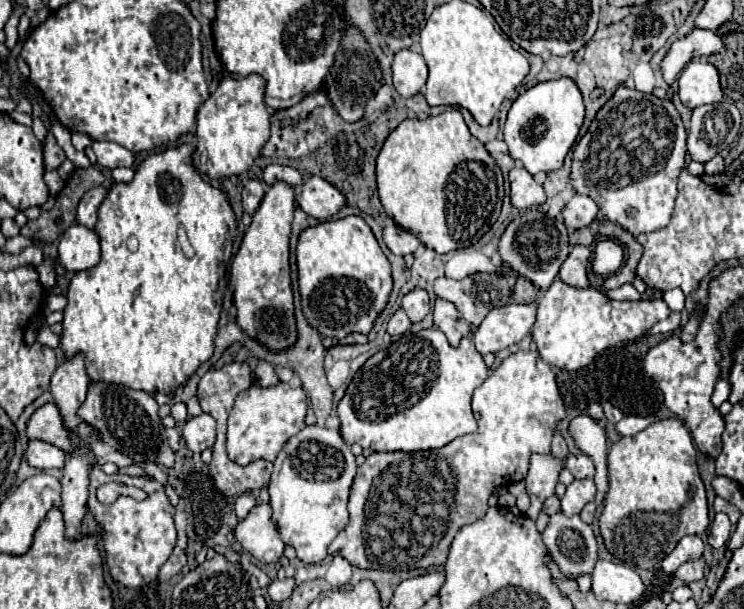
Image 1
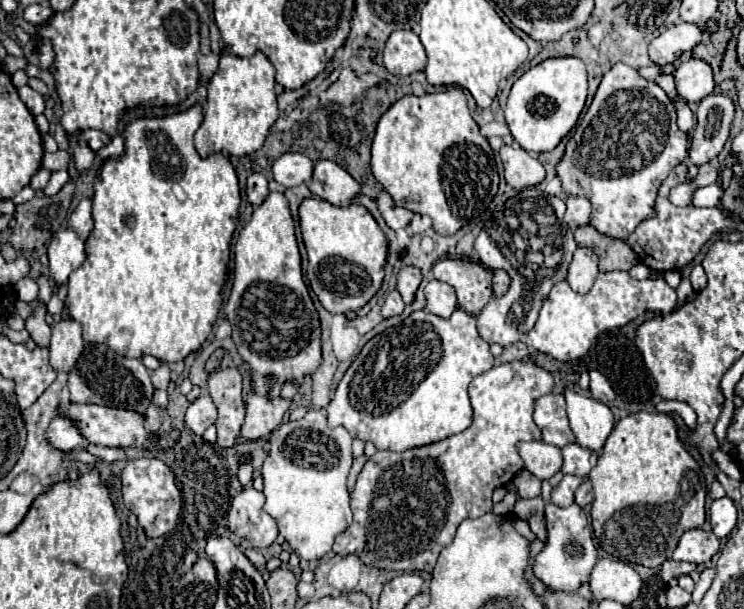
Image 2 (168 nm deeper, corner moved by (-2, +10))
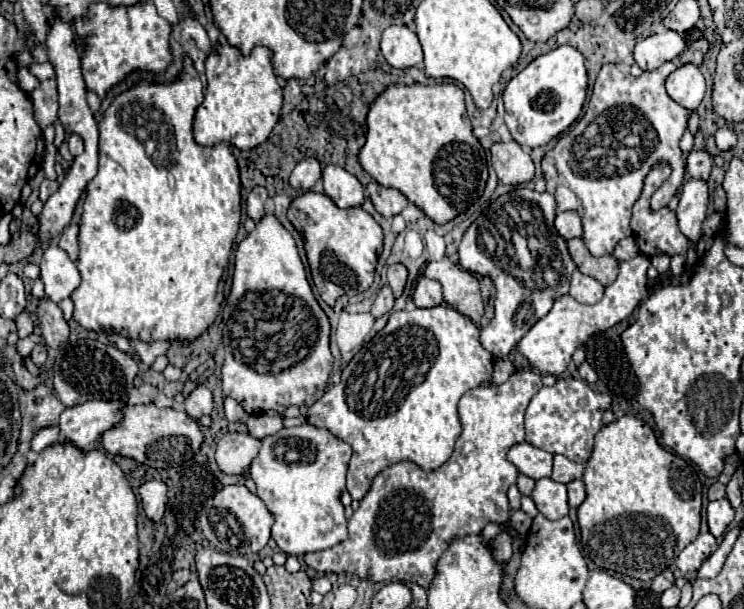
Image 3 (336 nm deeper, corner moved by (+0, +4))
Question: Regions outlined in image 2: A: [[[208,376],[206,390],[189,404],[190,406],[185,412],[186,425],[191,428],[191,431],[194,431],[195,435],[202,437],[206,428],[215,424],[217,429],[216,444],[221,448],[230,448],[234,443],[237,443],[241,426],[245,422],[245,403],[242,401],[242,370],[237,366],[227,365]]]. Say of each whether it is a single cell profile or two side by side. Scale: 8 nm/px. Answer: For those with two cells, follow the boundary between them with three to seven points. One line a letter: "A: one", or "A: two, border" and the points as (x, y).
A: two, border (205, 390), (209, 393), (216, 409), (215, 423)

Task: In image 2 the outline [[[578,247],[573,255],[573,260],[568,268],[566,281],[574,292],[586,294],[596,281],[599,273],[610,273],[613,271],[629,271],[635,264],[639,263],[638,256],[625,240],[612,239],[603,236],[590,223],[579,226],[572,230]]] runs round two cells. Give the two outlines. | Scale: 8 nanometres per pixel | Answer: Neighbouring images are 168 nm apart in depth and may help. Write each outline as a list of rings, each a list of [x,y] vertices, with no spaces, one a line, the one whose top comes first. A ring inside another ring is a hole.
[[[590,223],[572,230],[578,247],[588,247],[599,258],[599,273],[629,271],[639,263],[638,256],[625,240],[603,236]]]
[[[588,247],[577,248],[566,277],[566,281],[572,290],[583,295],[588,293],[592,289],[598,274],[598,255]]]

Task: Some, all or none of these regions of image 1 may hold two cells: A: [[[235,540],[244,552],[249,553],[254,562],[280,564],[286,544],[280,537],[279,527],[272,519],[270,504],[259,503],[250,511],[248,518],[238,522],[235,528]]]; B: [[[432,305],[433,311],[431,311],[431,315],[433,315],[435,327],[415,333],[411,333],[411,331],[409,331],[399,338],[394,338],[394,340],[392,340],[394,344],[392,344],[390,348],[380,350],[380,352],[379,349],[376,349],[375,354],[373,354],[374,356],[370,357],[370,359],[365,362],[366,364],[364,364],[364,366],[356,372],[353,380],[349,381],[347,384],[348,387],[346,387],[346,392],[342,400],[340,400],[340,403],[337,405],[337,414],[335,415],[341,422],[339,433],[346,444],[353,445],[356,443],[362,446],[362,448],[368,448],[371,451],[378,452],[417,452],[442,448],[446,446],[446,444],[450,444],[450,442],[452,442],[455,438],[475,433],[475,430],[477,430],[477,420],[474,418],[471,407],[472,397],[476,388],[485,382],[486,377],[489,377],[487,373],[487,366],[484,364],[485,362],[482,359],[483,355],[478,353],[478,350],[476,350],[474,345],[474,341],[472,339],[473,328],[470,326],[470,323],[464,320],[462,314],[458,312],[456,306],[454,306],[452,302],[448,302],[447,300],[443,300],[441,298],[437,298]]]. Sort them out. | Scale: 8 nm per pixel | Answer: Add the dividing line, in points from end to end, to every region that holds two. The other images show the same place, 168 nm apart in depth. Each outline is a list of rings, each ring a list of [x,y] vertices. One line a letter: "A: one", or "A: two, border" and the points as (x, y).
A: one
B: two, border (434, 327), (453, 346), (458, 345), (466, 335), (471, 335)

